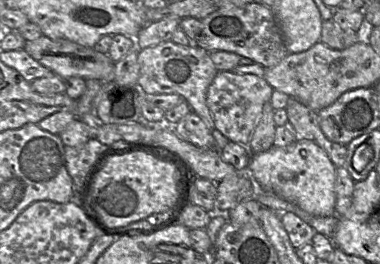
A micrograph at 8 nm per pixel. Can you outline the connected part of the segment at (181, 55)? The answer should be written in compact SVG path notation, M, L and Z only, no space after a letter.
M172 40L143 49L138 54L140 74L138 83L146 94L178 94L189 104L191 110L213 131L214 120L207 106L207 90L218 73L209 53L195 45L183 46Z

